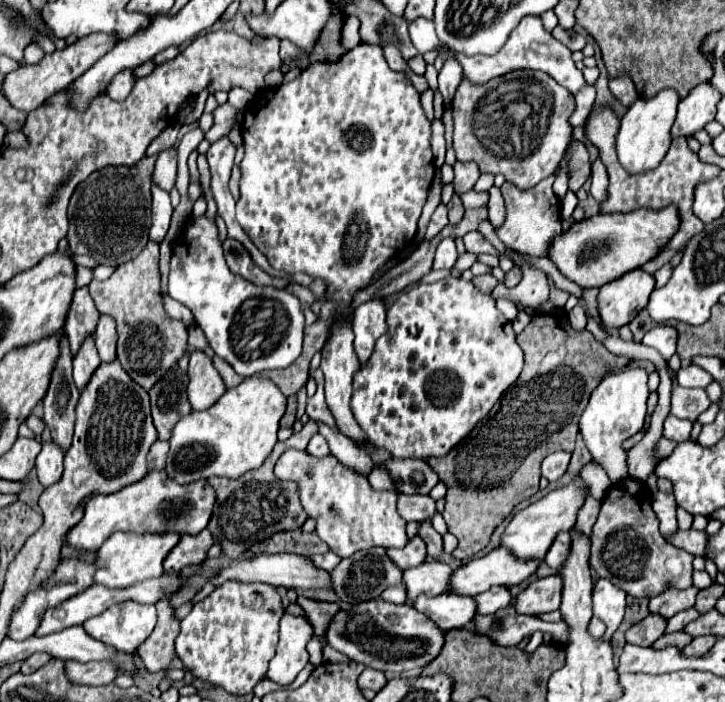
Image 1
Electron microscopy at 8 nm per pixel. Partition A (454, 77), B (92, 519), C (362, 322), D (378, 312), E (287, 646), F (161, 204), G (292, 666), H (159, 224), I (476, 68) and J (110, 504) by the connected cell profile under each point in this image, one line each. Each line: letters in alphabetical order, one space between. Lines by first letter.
A
B J
C D
E G
F H
I

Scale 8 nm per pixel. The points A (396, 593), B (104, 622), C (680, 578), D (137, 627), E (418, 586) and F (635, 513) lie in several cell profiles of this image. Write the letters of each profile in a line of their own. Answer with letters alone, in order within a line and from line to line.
A
B D
C F
E

